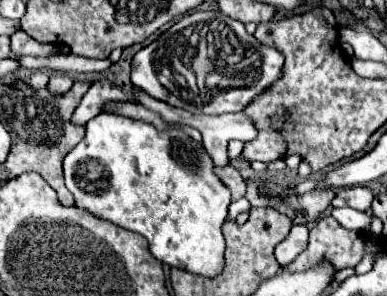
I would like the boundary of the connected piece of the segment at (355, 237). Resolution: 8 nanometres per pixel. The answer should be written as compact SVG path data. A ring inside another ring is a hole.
M323 217L309 233L307 249L297 255L297 259L283 267L283 271L297 273L301 269L313 269L321 261L329 261L337 271L343 267L353 267L363 259L367 233L351 231L341 227L333 217Z

